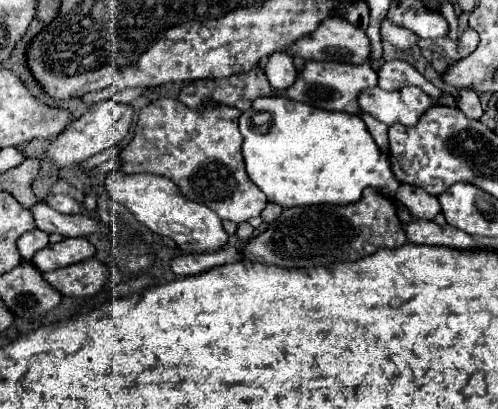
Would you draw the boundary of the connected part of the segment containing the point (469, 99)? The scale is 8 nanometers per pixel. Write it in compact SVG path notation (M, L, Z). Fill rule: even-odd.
M460 88L460 100L458 100L458 108L468 116L468 118L480 118L482 116L482 106L480 106L480 100L476 96L474 90L470 88Z

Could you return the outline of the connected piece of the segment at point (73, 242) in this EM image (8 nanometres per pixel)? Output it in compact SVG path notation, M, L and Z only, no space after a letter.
M64 238L58 244L48 244L40 252L36 252L30 262L40 272L50 272L56 268L64 268L94 256L94 248L86 238Z

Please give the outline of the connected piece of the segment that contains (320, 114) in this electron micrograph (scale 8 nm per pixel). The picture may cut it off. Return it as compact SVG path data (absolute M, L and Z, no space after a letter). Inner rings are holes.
M264 96L252 102L252 108L240 116L240 134L244 136L242 156L250 180L266 194L266 198L282 208L310 206L310 204L352 204L360 200L364 188L374 188L388 198L394 198L400 182L392 176L388 158L382 156L374 138L370 136L364 120L358 114L348 112L324 112L308 104L290 102L284 96ZM258 112L270 114L270 126L264 134L250 134L252 116Z

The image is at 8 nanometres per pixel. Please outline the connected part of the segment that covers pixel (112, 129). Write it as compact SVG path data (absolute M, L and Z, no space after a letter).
M112 98L102 100L98 104L94 104L92 108L88 108L78 120L74 120L50 146L46 152L46 158L52 160L58 168L66 168L66 166L76 166L82 160L112 148L114 144L122 142L132 126L132 118L134 118L134 108L130 104L120 104Z

